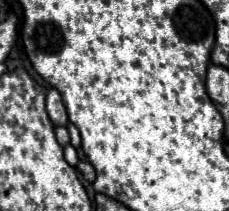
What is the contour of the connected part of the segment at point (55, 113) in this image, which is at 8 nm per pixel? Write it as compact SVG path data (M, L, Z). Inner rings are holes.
M50 89L48 91L48 97L46 97L46 111L52 119L54 125L68 125L68 113L66 113L66 107L62 103L62 97L56 89Z

